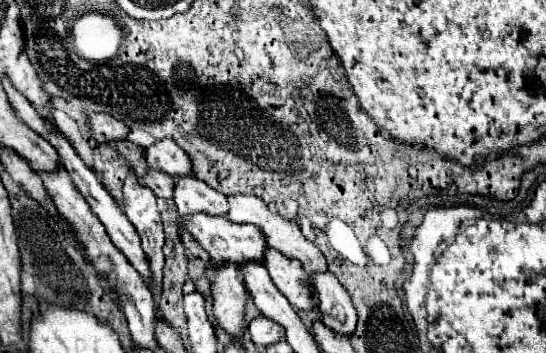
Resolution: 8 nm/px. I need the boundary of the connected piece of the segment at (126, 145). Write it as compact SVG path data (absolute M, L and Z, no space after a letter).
M119 140L119 142L111 142L111 146L129 162L129 168L133 170L133 174L137 178L141 178L147 172L147 164L145 164L145 154L143 148L129 142L129 140Z

